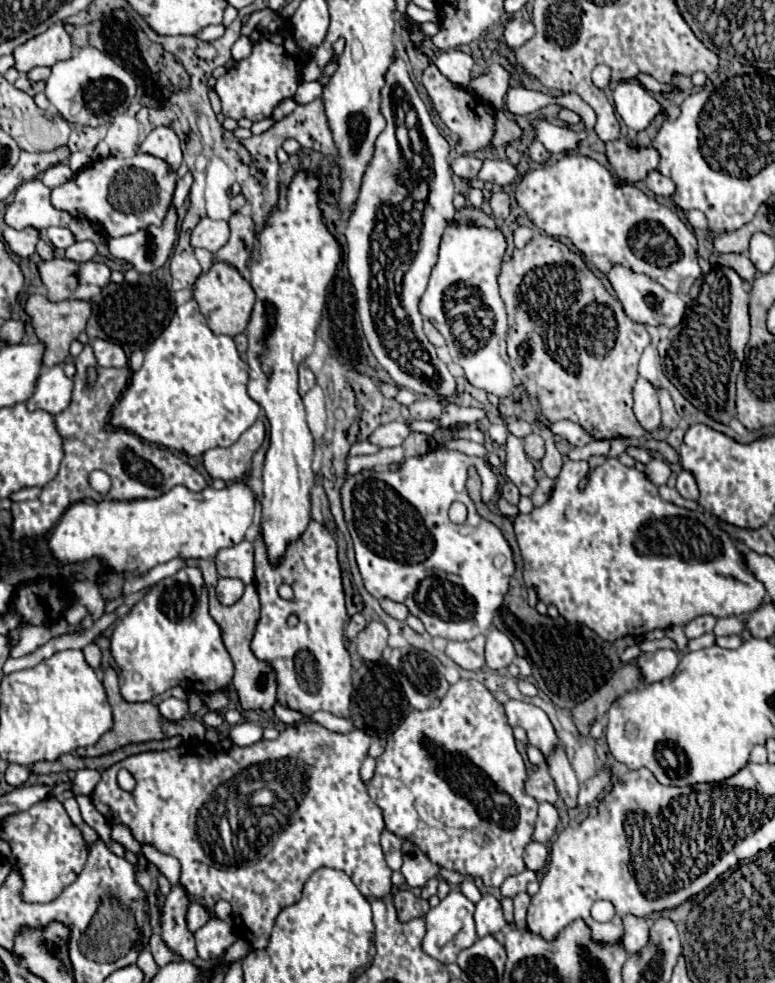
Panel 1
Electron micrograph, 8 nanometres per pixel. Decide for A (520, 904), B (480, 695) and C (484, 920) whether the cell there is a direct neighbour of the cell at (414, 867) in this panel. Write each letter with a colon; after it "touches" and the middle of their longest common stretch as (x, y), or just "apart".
A: apart
B: touches (424, 853)
C: apart

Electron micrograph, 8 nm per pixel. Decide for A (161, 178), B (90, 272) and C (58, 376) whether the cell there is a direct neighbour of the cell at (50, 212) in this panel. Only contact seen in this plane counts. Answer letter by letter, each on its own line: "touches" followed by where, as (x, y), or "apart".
A: touches (57, 207)
B: apart
C: apart

